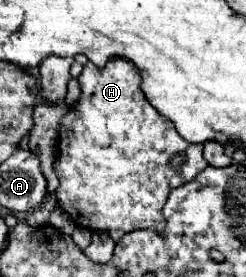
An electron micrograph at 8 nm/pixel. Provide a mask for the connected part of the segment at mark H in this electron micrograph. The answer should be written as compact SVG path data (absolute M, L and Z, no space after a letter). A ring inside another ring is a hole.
M110 59L104 69L96 69L92 63L86 63L78 83L82 89L80 99L62 117L58 131L58 159L54 161L54 171L60 179L60 187L56 189L58 205L74 219L74 223L78 223L78 227L106 231L114 241L136 229L156 229L162 233L166 225L162 205L166 203L170 189L188 183L208 167L202 157L202 145L184 141L176 133L174 125L152 109L140 91L138 69L130 61Z

